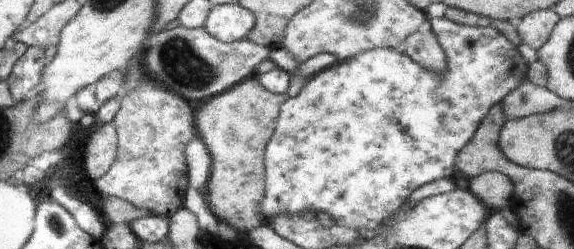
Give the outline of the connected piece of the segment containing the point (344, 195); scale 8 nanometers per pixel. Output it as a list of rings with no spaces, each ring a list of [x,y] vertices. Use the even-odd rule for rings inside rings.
[[[443,18],[430,20],[431,29],[435,33],[438,44],[442,47],[447,60],[447,69],[444,76],[441,74],[432,74],[423,69],[418,63],[414,63],[404,51],[392,51],[392,49],[372,49],[352,57],[351,59],[338,61],[328,69],[313,75],[307,85],[296,95],[290,97],[282,107],[280,107],[280,117],[276,123],[276,131],[272,139],[266,145],[266,189],[265,195],[259,206],[259,213],[270,223],[271,218],[279,216],[302,216],[303,214],[314,214],[316,217],[319,213],[329,215],[338,226],[346,227],[358,232],[370,233],[378,230],[392,215],[400,210],[405,202],[410,198],[416,189],[423,187],[425,184],[450,178],[454,179],[456,174],[456,163],[458,153],[474,139],[476,131],[484,117],[488,115],[494,105],[500,103],[503,98],[511,93],[527,77],[528,64],[517,50],[517,44],[506,39],[498,30],[492,26],[471,27],[453,23]]]

